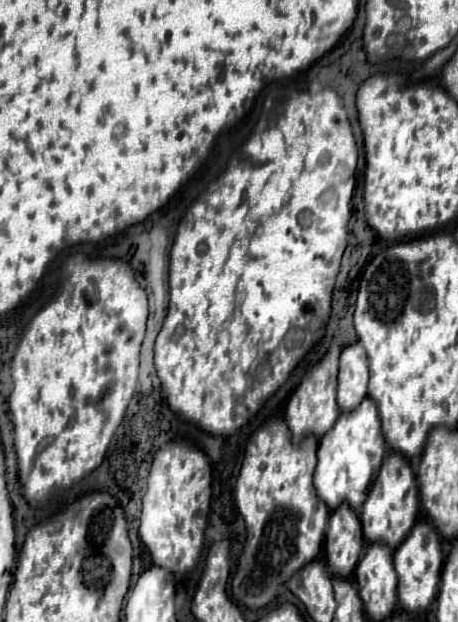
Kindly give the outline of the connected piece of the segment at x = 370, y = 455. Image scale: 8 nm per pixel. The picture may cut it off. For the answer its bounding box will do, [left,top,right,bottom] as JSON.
[315,397,387,511]

